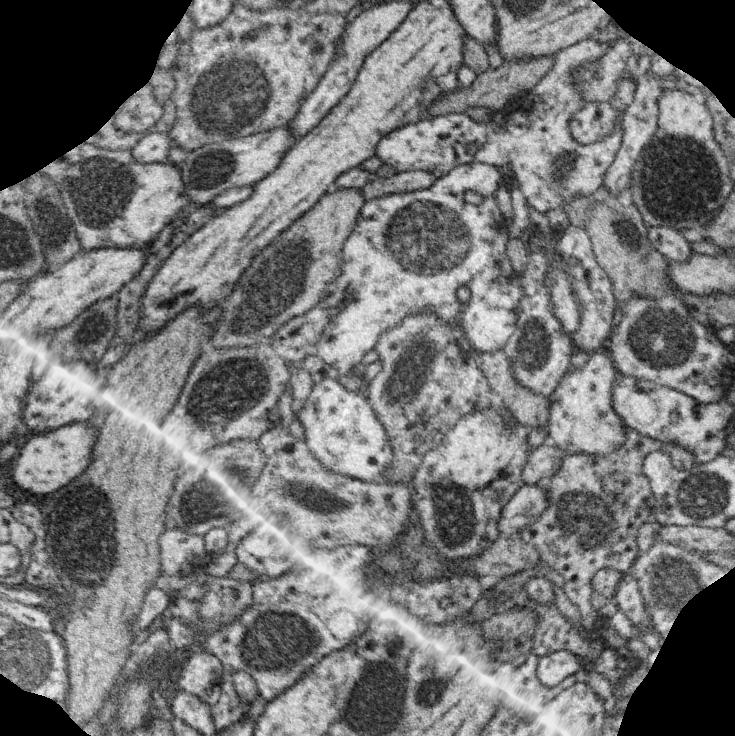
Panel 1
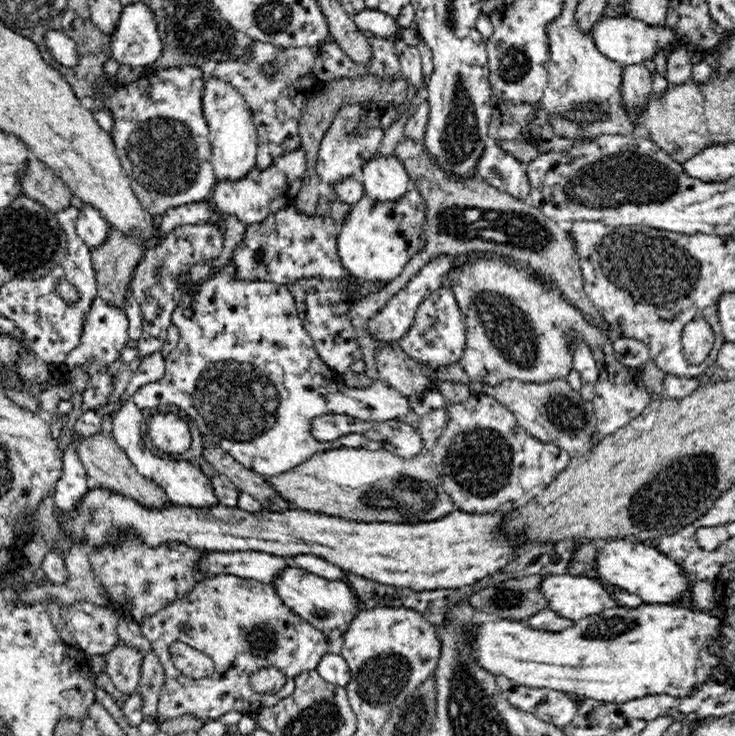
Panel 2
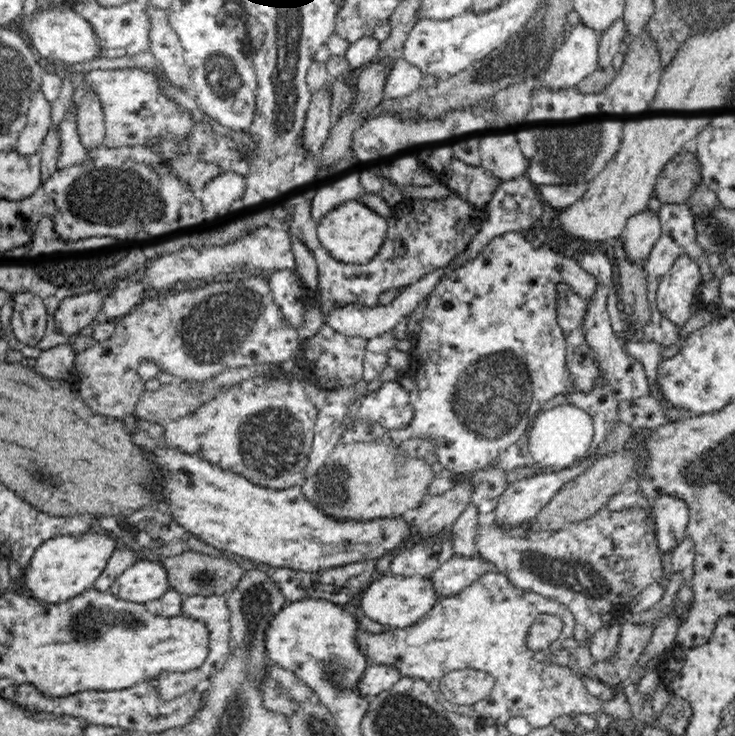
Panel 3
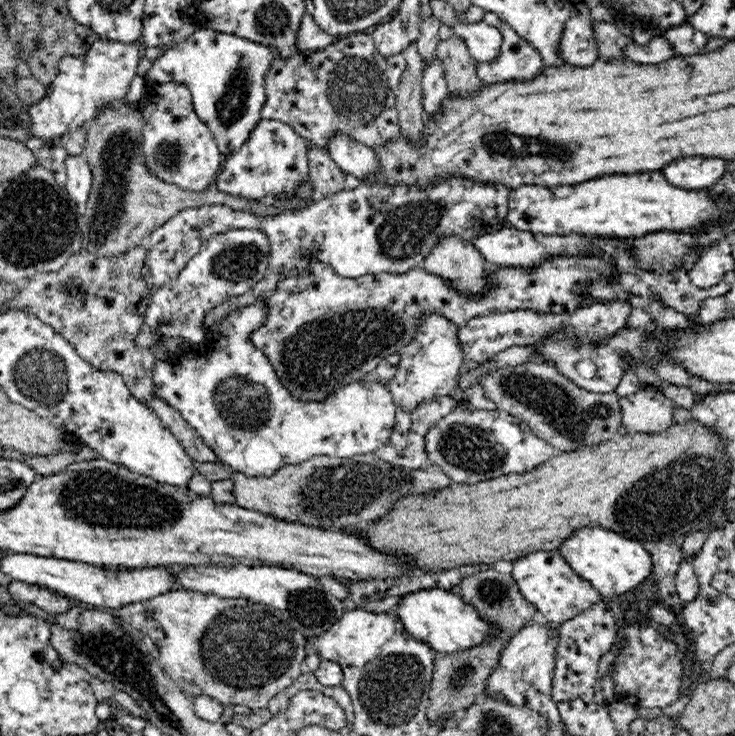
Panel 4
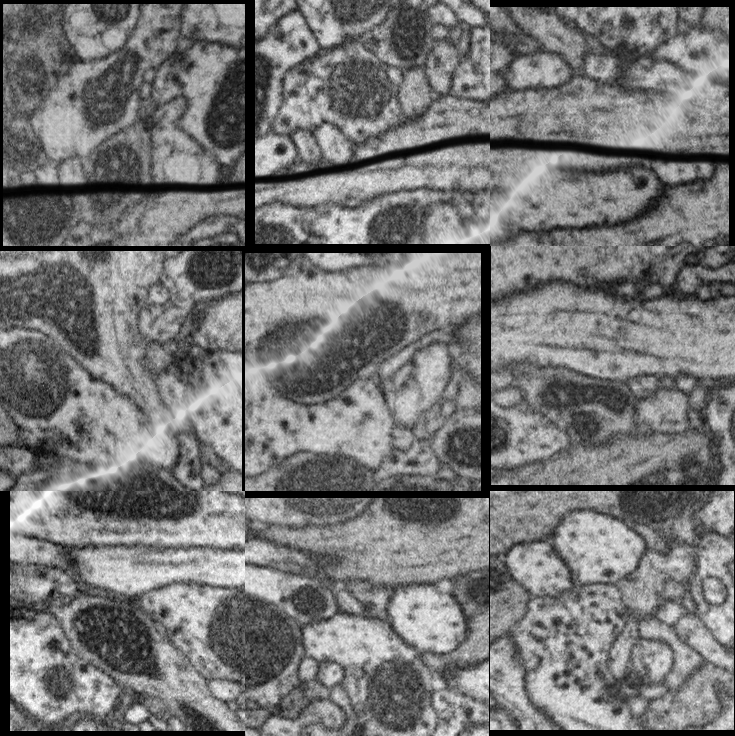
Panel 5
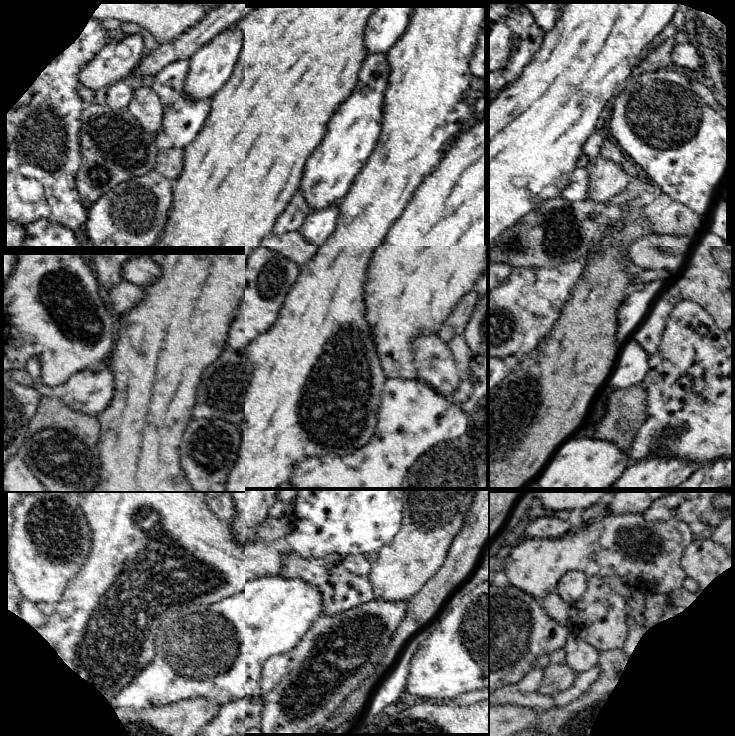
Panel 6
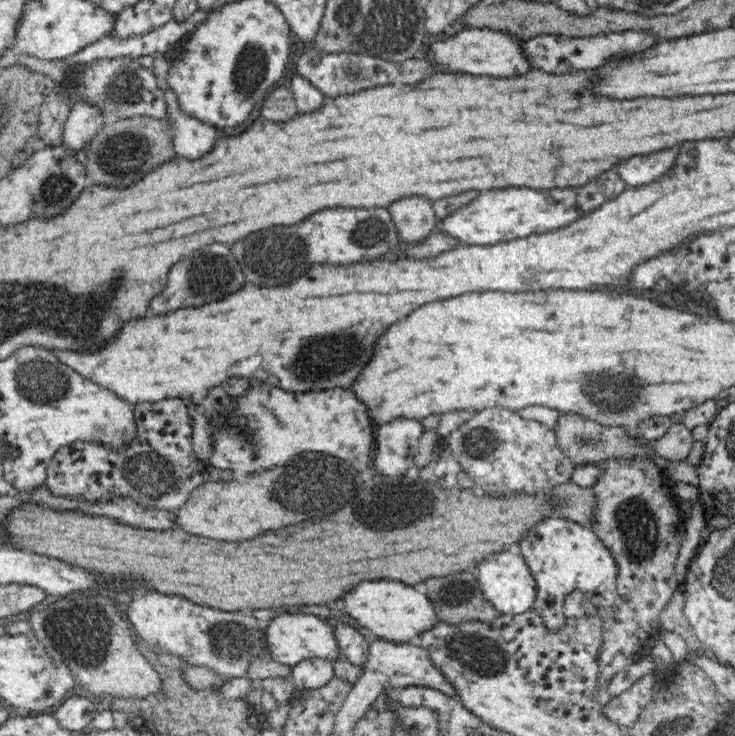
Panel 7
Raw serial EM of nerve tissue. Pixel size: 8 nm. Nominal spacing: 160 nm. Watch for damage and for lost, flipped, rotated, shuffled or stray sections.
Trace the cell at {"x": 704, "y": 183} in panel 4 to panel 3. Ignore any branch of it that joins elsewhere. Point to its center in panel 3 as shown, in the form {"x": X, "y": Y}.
{"x": 6, "y": 175}

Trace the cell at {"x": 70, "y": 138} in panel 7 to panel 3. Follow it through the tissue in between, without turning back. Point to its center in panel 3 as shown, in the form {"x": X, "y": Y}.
{"x": 642, "y": 229}

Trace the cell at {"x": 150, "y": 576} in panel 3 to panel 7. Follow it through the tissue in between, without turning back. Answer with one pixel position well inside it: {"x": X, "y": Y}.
{"x": 505, "y": 579}

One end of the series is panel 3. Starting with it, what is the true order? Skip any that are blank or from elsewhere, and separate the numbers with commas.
3, 2, 1, 4, 5, 6, 7

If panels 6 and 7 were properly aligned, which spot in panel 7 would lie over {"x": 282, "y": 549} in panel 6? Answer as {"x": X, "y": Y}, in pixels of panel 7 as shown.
{"x": 170, "y": 398}

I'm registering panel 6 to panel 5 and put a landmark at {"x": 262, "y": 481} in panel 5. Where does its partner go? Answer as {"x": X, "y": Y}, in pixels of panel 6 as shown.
{"x": 408, "y": 524}

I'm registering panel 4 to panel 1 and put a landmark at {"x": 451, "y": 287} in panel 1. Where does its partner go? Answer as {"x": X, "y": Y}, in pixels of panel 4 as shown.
{"x": 265, "y": 354}

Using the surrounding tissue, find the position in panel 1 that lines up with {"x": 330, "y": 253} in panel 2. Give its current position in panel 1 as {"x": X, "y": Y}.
{"x": 486, "y": 422}

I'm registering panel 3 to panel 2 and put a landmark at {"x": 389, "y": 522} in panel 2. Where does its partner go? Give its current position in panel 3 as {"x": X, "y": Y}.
{"x": 348, "y": 511}

